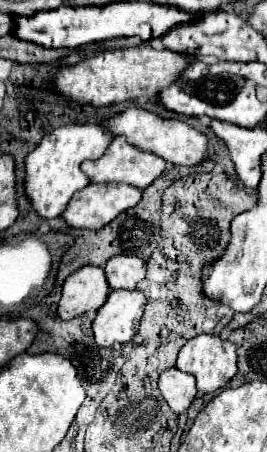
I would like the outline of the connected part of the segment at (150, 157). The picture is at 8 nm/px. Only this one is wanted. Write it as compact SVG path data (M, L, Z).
M119 136L109 144L99 160L87 160L81 168L91 182L125 182L147 188L167 170L167 162L157 154L143 152L129 144L125 136Z

